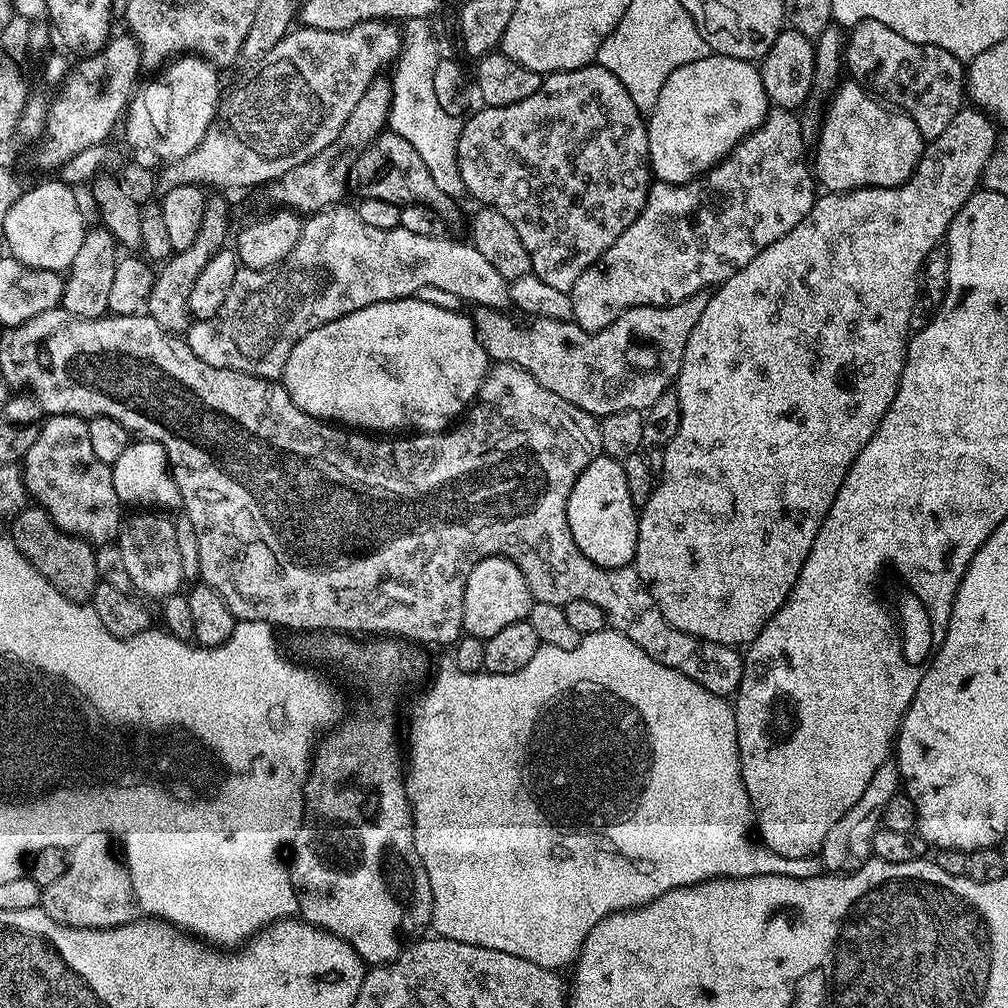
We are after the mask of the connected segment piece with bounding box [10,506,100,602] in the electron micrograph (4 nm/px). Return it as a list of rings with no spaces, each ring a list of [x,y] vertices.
[[[29,506],[11,521],[10,535],[20,553],[37,568],[66,598],[81,602],[91,601],[100,580],[95,565],[97,549],[81,536],[64,532],[52,521],[50,514],[39,506]]]

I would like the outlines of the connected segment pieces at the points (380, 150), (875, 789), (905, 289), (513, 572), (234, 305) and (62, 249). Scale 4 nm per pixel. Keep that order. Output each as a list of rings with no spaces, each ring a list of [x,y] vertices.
[[[385,130],[355,153],[356,161],[350,164],[350,184],[357,188],[361,197],[378,198],[399,206],[423,206],[433,208],[445,222],[456,216],[457,201],[434,178],[418,155],[418,150],[398,133]]]
[[[887,762],[878,766],[878,774],[874,774],[874,778],[870,778],[870,783],[867,784],[862,798],[858,798],[858,802],[854,806],[850,806],[850,810],[846,810],[846,814],[842,814],[842,818],[838,818],[838,822],[834,822],[834,826],[830,826],[830,830],[826,830],[826,838],[822,842],[818,855],[821,865],[829,873],[853,872],[855,868],[859,868],[870,859],[872,839],[883,821],[880,819],[883,818],[888,803],[895,798],[896,791],[899,793],[901,788],[900,770],[895,763]]]
[[[975,106],[961,107],[960,112],[954,114],[950,126],[946,126],[938,138],[925,143],[924,152],[907,182],[896,188],[853,188],[851,192],[817,195],[810,214],[802,218],[794,230],[763,248],[752,261],[742,266],[742,270],[738,270],[738,274],[724,281],[708,296],[706,310],[702,310],[698,326],[694,326],[694,330],[690,330],[690,338],[686,338],[680,372],[674,378],[680,425],[672,441],[662,450],[664,465],[658,468],[658,479],[650,498],[638,512],[634,567],[670,626],[697,636],[699,640],[747,646],[786,602],[852,460],[866,446],[866,442],[870,442],[886,410],[890,410],[890,402],[894,402],[908,355],[908,327],[912,324],[912,307],[916,300],[918,304],[918,277],[924,259],[947,237],[949,222],[981,187],[984,167],[994,150],[997,135],[997,125],[987,112],[981,112]]]
[[[486,556],[470,570],[464,583],[460,622],[467,635],[486,641],[498,634],[498,630],[519,620],[528,619],[533,603],[530,590],[526,586],[526,578],[522,578],[522,570],[518,570],[518,566],[514,566],[514,562],[504,556]]]
[[[338,203],[311,213],[301,223],[300,237],[294,250],[290,250],[281,264],[262,269],[237,267],[234,282],[230,282],[230,294],[226,294],[226,302],[222,302],[218,314],[209,320],[196,320],[187,329],[190,350],[194,350],[202,362],[279,381],[284,375],[284,363],[290,350],[294,350],[296,343],[310,330],[326,322],[334,322],[348,312],[376,304],[379,300],[415,297],[419,288],[437,288],[448,296],[469,300],[472,306],[481,304],[501,310],[509,307],[509,281],[504,280],[494,266],[490,266],[490,261],[483,254],[478,254],[471,242],[464,241],[463,244],[460,240],[448,240],[447,235],[414,234],[414,230],[406,230],[402,226],[378,229],[362,222],[355,207],[344,207],[343,203]]]
[[[59,178],[36,184],[23,192],[10,206],[2,226],[7,251],[26,268],[63,273],[74,262],[86,231],[73,185]]]

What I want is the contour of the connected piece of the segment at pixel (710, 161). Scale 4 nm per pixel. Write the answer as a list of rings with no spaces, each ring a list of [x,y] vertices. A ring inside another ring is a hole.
[[[710,54],[706,58],[698,58],[698,62],[686,62],[686,66],[678,66],[678,70],[670,73],[666,82],[662,82],[662,90],[658,90],[658,102],[654,102],[646,116],[651,175],[666,184],[685,184],[688,180],[703,176],[725,159],[734,145],[760,127],[769,111],[768,95],[762,86],[760,69],[755,63]]]

